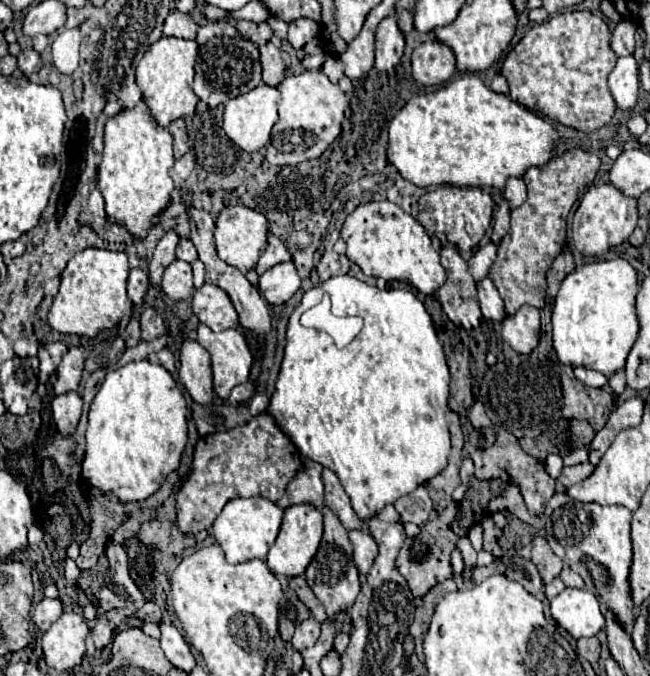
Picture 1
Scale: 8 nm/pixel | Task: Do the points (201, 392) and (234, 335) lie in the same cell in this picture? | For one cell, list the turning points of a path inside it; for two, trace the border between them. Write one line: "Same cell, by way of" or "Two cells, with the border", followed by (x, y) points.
Two cells, with the border (197, 341), (198, 344), (200, 344), (200, 346), (203, 346), (210, 353), (211, 369), (213, 372), (213, 389), (216, 398)

